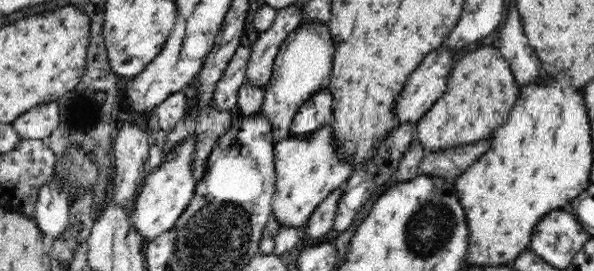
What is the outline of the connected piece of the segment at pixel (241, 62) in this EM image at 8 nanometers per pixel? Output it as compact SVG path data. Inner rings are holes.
M237 47L231 57L221 80L215 85L214 95L210 105L217 110L236 111L239 87L246 80L246 70L250 60L251 49Z

